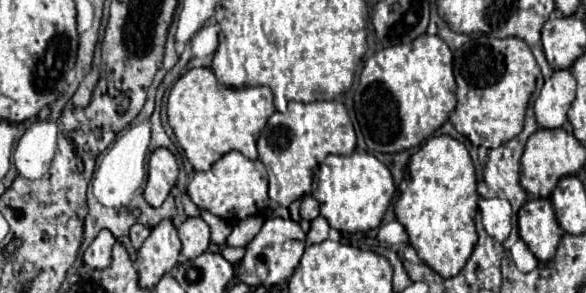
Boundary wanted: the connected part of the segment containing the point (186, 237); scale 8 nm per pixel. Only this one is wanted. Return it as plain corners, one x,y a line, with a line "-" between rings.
187,218
181,226
179,226
179,238
181,238
181,254
187,260
193,260
197,256
201,256
209,244
211,244
211,234
209,234
209,226
201,220
201,218

